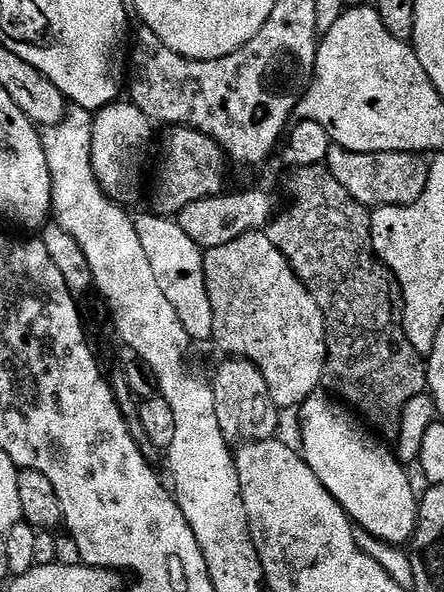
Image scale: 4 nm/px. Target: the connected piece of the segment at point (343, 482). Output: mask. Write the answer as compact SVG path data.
M326 391L313 393L301 407L301 455L321 484L358 527L392 545L408 543L418 520L419 498L396 453L360 417Z

